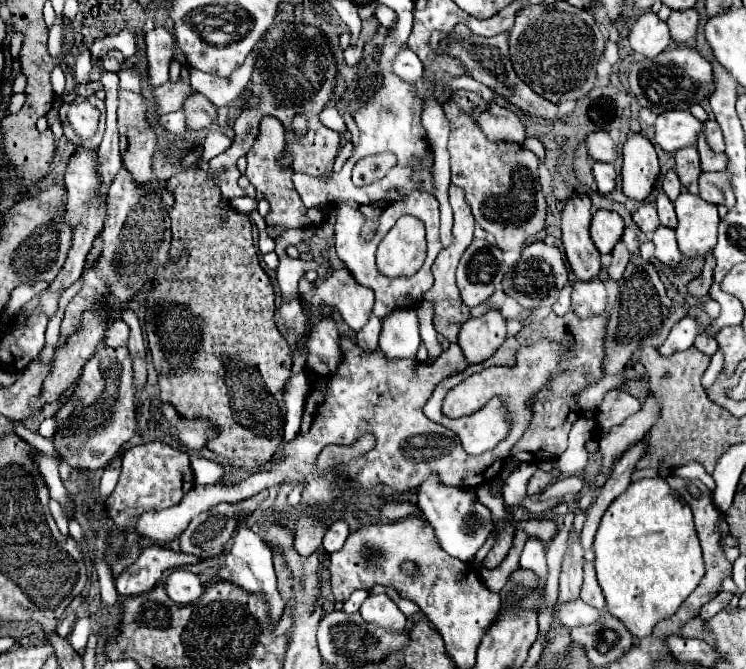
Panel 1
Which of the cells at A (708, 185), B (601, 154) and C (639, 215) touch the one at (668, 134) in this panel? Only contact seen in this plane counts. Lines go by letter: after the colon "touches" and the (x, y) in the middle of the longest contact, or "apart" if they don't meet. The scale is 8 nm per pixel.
A: apart
B: apart
C: apart

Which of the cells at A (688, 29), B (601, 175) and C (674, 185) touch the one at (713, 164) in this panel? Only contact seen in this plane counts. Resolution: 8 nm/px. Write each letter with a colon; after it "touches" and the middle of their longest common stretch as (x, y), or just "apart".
A: apart
B: apart
C: apart

